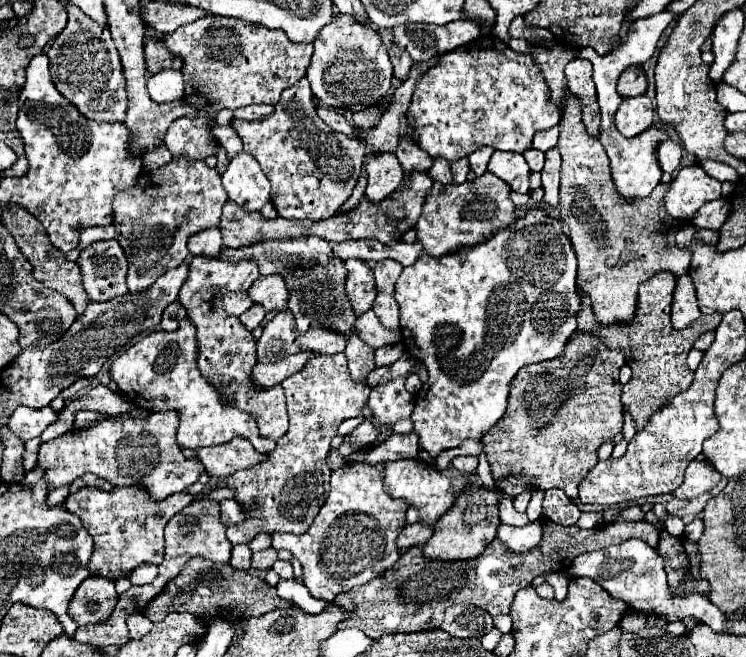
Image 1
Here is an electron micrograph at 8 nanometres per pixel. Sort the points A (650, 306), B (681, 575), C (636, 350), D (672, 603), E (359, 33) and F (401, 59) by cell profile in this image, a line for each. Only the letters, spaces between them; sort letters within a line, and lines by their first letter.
A C
B
D
E
F

